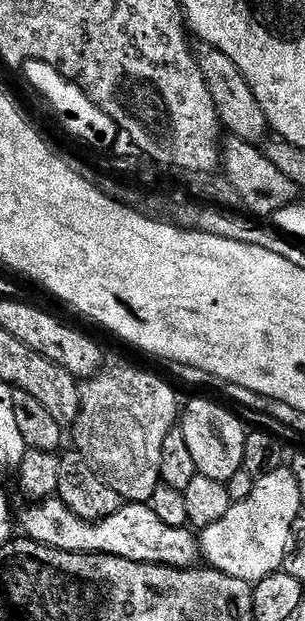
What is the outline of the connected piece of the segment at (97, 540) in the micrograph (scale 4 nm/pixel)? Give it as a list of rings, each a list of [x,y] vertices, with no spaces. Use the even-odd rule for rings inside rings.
[[[58,499],[41,501],[32,508],[36,509],[28,509],[18,517],[18,525],[20,521],[21,527],[24,528],[23,536],[29,541],[40,541],[44,545],[71,553],[105,553],[137,561],[139,565],[169,565],[175,569],[190,569],[199,566],[202,561],[199,536],[191,528],[170,527],[169,524],[162,523],[148,503],[125,503],[117,513],[101,521],[84,521],[76,517],[74,511],[70,511],[70,507],[66,507],[66,503]]]

